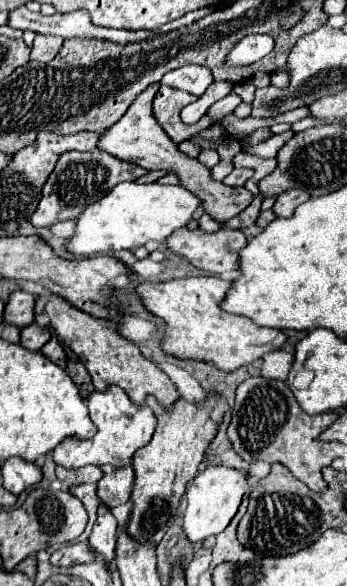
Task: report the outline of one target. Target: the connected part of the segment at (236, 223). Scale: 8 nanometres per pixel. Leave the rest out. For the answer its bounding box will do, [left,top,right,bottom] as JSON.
[222,193,263,229]

